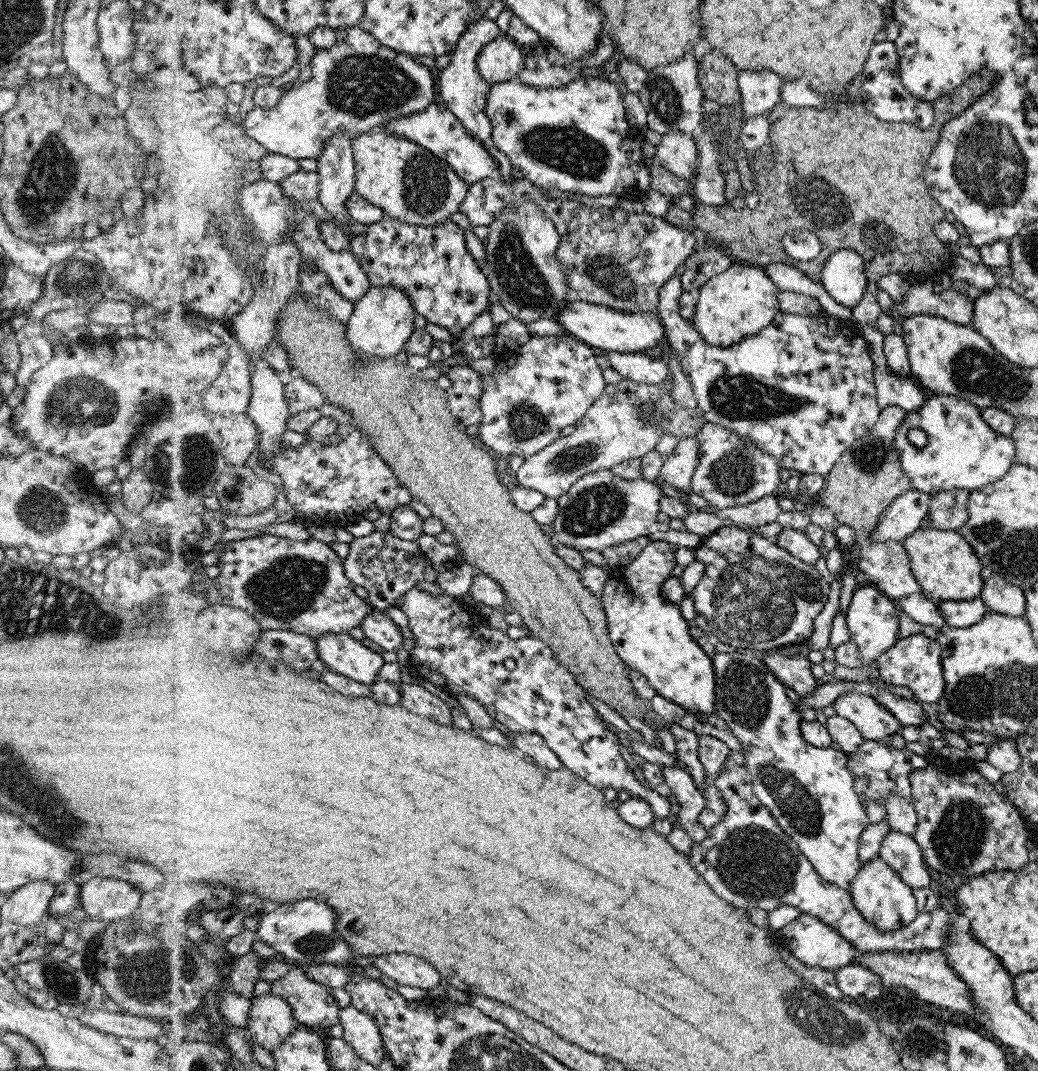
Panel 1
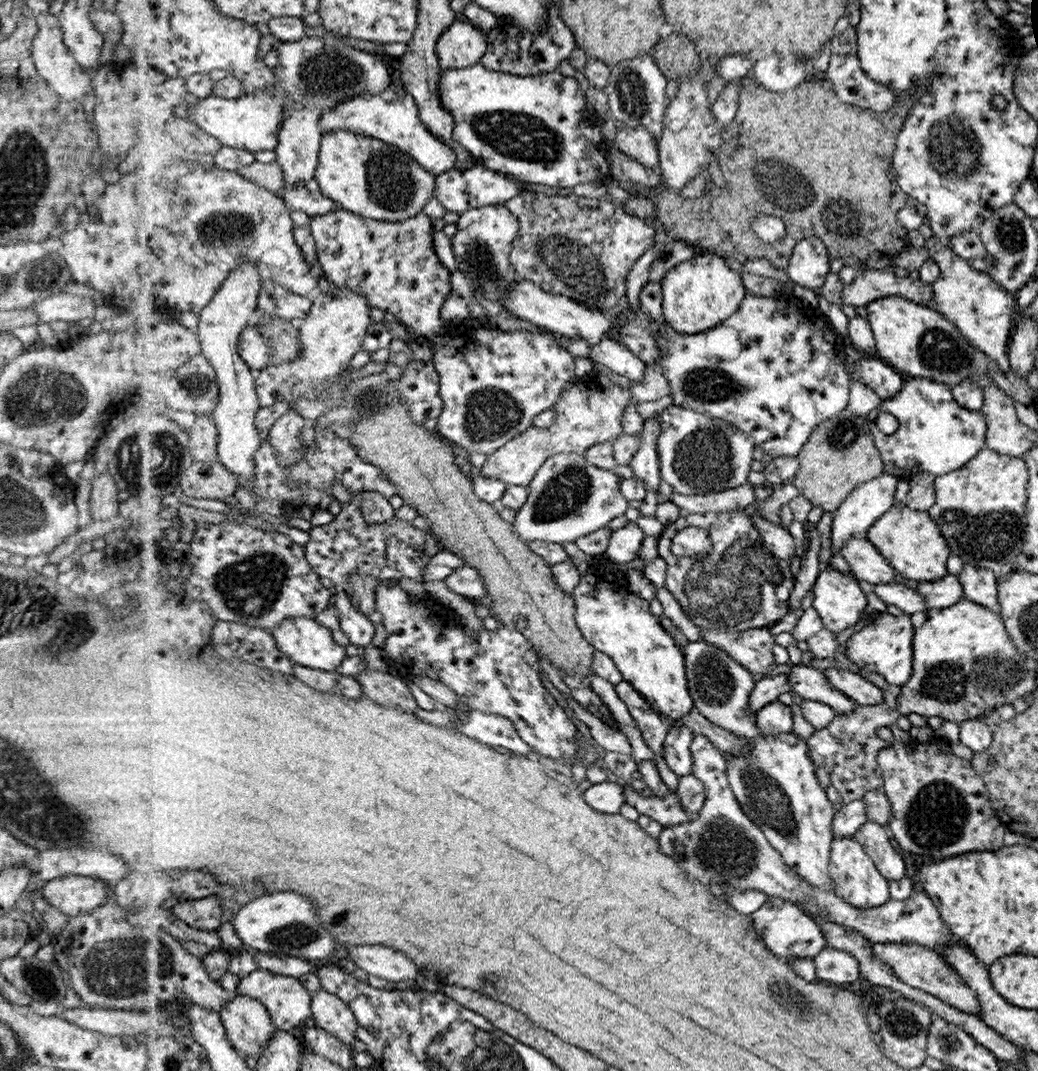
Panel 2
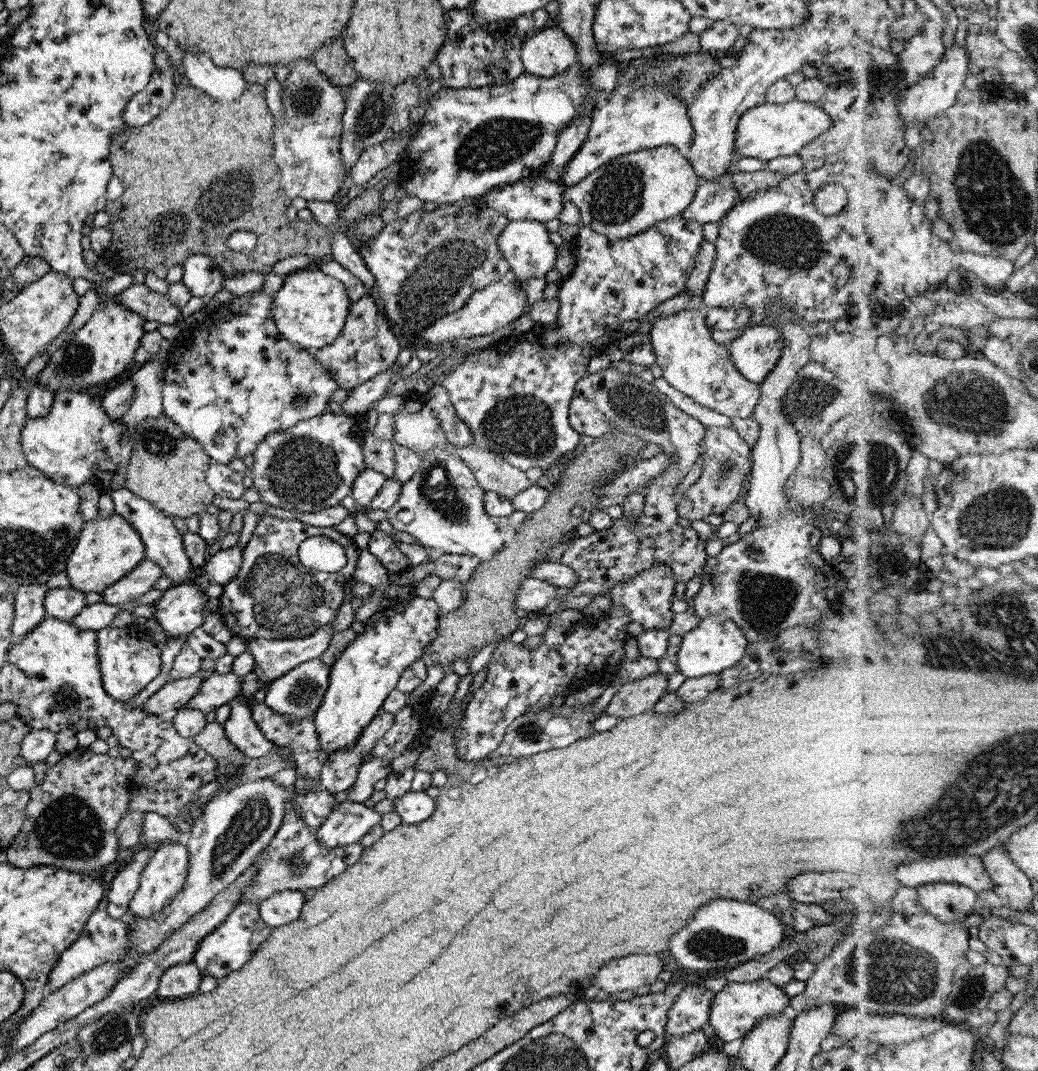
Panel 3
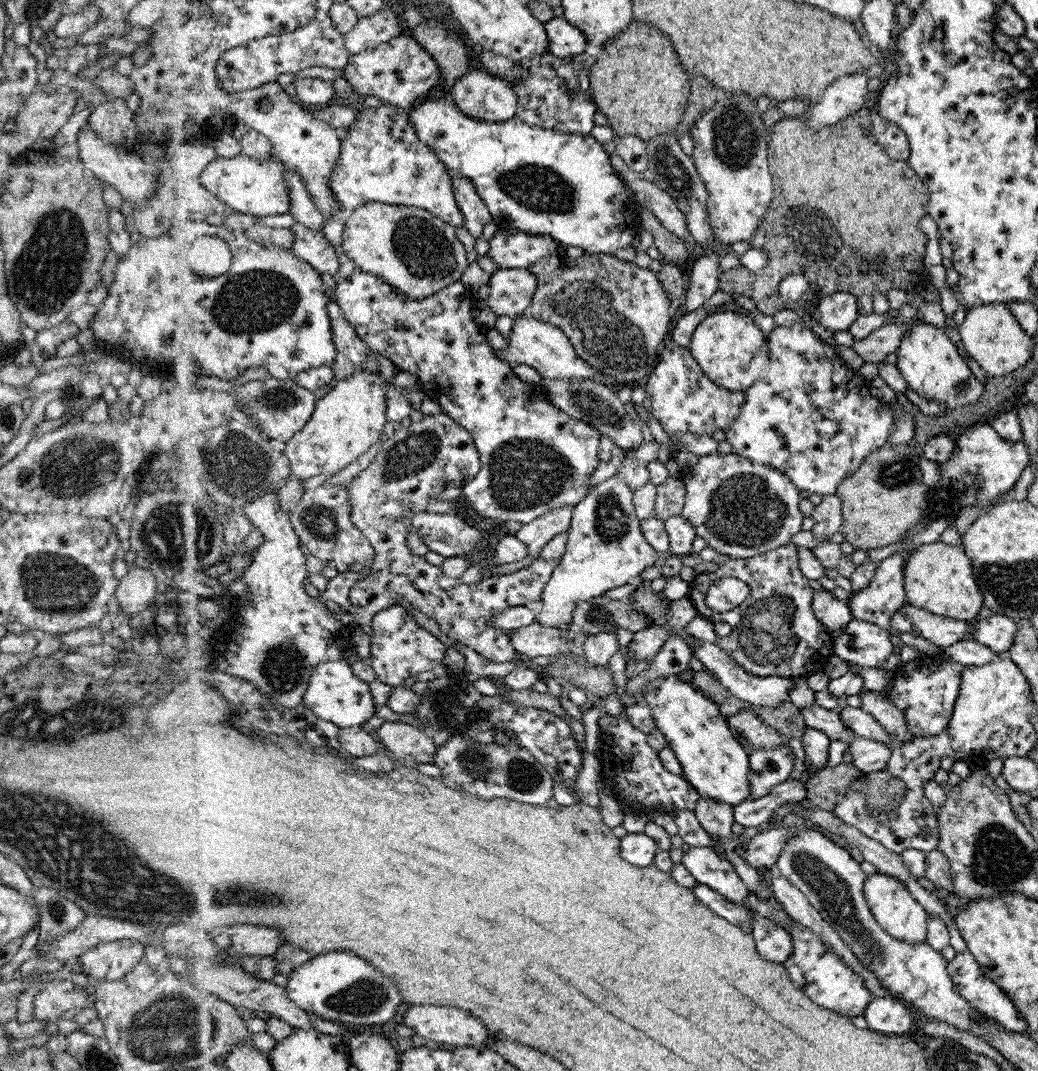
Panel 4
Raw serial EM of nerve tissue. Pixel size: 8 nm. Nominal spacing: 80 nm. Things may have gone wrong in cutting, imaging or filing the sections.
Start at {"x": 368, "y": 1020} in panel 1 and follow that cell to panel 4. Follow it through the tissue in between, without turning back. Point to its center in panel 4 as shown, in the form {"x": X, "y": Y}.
{"x": 372, "y": 1055}

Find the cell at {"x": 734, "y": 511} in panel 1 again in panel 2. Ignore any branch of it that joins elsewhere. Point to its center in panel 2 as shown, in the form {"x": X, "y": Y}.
{"x": 736, "y": 499}

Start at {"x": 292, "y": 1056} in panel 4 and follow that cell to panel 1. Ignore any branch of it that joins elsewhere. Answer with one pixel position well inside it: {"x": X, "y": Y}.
{"x": 313, "y": 1006}

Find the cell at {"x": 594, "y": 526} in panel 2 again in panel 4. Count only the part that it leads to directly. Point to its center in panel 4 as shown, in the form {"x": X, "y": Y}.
{"x": 605, "y": 550}

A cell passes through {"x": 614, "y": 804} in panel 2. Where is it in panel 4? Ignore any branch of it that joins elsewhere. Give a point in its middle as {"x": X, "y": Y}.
{"x": 640, "y": 848}

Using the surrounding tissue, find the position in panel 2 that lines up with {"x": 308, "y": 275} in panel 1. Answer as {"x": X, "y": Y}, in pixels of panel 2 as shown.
{"x": 276, "y": 267}

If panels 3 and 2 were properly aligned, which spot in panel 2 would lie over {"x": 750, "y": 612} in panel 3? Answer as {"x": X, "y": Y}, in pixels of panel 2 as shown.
{"x": 259, "y": 604}

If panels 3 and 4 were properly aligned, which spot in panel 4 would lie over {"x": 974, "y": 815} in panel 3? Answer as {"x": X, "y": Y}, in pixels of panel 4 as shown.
{"x": 87, "y": 876}

